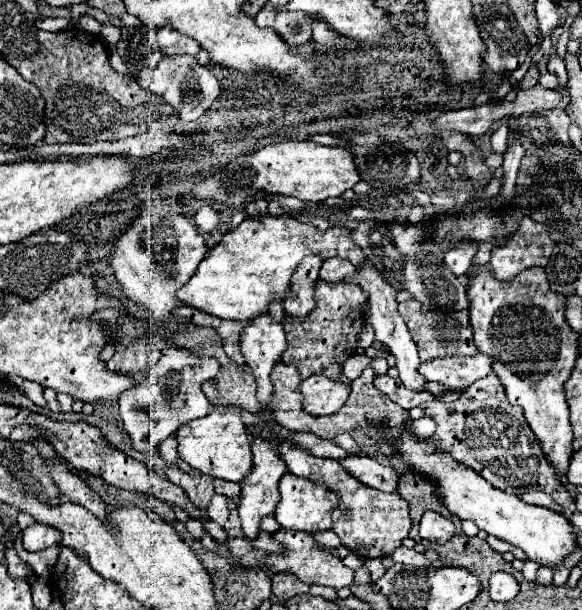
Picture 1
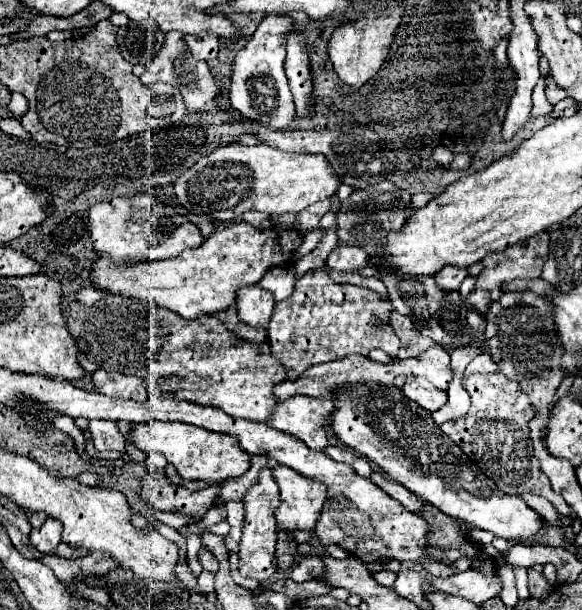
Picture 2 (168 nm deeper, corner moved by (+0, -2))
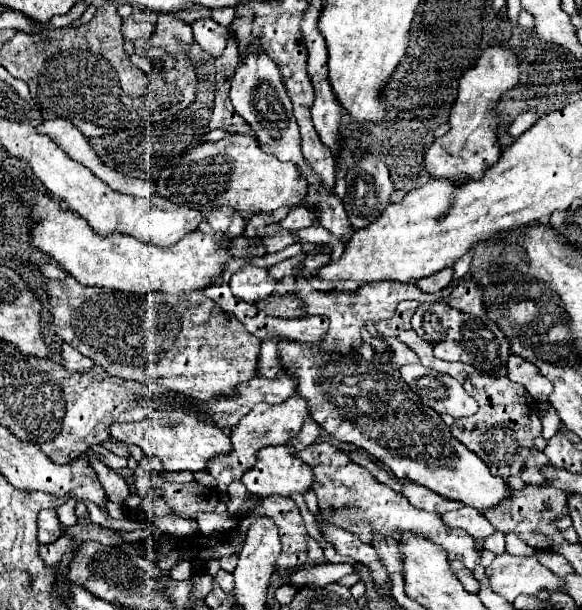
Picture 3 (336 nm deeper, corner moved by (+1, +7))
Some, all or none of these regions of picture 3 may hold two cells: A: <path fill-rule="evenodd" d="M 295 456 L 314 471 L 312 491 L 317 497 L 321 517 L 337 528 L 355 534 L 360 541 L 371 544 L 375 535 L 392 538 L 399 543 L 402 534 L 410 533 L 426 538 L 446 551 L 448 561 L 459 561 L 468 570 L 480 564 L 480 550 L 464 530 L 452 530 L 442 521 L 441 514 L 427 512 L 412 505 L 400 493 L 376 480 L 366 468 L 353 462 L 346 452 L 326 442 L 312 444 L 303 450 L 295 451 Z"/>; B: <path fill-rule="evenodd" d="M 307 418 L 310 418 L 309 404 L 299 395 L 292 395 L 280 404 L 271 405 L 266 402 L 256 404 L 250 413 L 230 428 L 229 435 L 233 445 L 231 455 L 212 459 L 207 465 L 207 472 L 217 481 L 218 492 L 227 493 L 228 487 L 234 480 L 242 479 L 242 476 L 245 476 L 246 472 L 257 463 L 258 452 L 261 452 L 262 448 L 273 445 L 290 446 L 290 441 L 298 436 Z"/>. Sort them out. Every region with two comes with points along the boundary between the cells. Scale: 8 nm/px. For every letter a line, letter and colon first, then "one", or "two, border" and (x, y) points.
A: one
B: one

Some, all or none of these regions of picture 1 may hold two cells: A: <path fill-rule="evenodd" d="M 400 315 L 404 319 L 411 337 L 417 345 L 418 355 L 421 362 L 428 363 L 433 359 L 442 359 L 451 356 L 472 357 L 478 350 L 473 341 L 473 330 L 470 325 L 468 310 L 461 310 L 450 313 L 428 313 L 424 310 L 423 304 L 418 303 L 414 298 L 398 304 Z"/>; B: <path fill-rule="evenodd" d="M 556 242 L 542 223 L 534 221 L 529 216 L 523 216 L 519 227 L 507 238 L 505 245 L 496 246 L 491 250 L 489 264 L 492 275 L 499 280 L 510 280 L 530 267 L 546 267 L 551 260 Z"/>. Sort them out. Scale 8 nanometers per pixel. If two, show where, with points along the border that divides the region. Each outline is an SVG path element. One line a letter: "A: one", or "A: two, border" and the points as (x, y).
A: one
B: one

